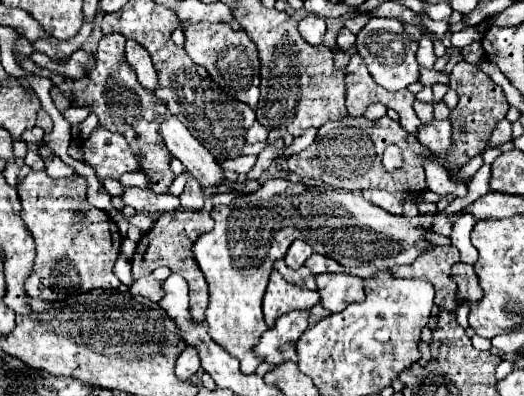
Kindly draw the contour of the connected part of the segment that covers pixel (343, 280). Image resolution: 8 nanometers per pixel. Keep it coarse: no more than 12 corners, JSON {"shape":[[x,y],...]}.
{"shape":[[346,273],[316,277],[320,303],[330,313],[362,301],[362,279]]}

